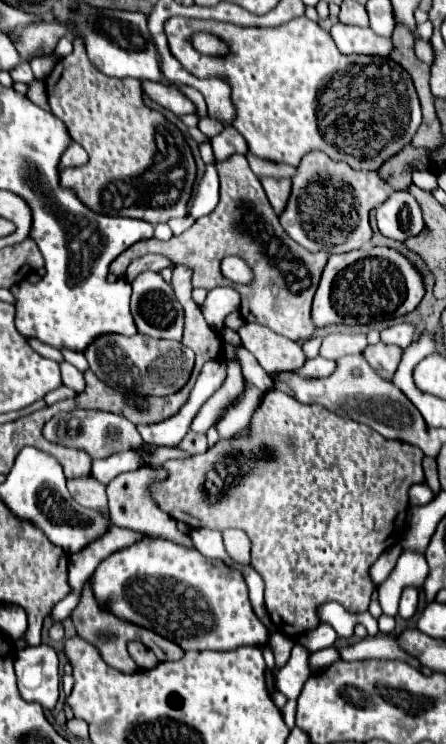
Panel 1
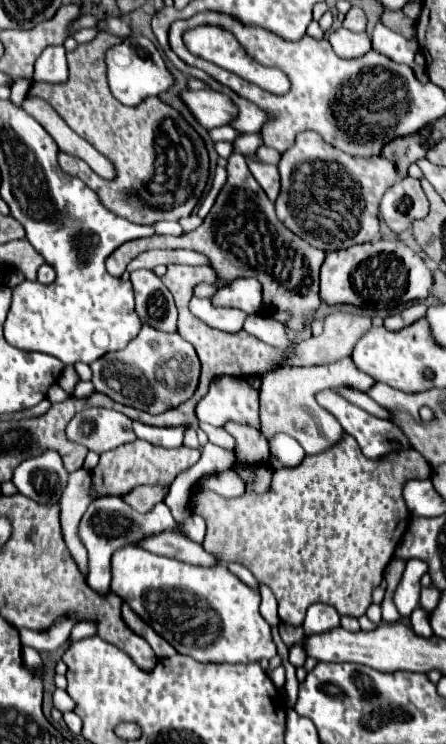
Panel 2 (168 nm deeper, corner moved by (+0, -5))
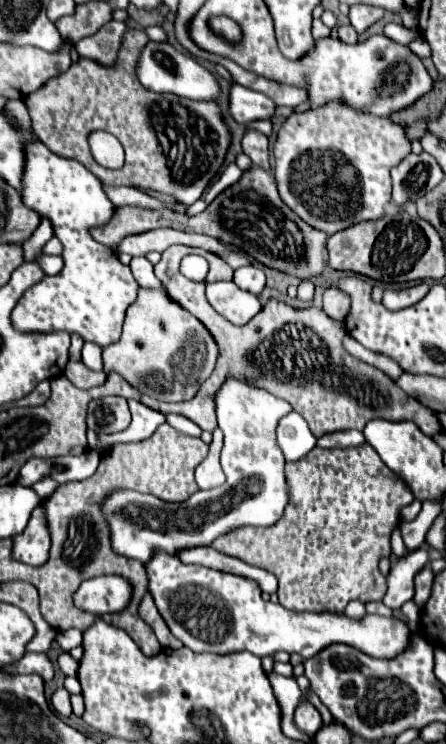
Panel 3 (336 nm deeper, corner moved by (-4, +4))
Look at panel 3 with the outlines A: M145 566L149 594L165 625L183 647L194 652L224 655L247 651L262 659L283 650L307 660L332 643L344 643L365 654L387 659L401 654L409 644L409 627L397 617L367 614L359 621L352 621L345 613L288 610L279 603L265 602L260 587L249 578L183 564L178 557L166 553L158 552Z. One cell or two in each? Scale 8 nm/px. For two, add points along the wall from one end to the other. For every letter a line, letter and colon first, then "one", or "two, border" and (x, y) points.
A: one

